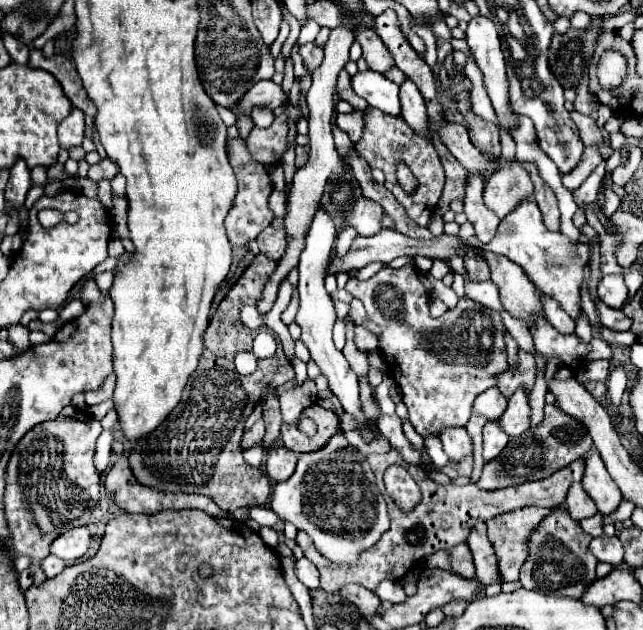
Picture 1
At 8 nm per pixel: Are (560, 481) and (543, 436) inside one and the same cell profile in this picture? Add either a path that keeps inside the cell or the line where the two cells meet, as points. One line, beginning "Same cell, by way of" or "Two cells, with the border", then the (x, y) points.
Two cells, with the border (478, 488), (495, 491), (501, 488), (508, 488), (509, 486), (531, 483), (566, 468), (575, 460), (583, 459)

